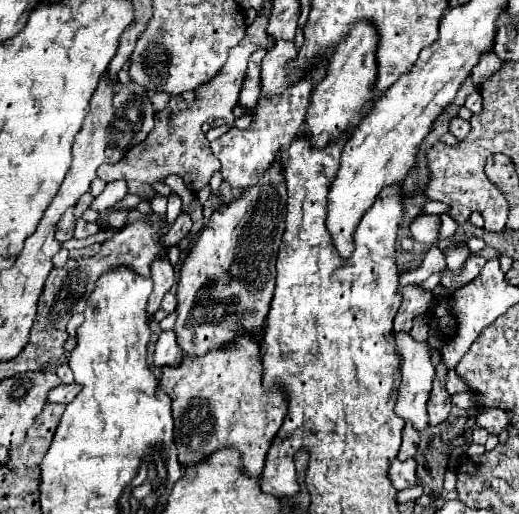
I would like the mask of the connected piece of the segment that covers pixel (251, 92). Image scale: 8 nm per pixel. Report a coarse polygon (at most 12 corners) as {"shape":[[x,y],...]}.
{"shape":[[259,49],[249,59],[239,105],[251,111],[259,99]]}

